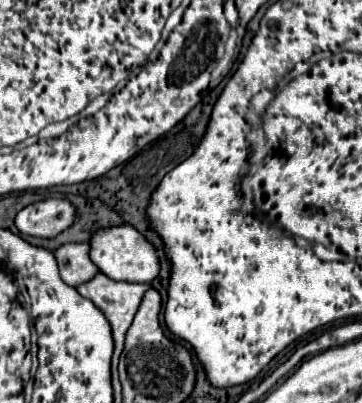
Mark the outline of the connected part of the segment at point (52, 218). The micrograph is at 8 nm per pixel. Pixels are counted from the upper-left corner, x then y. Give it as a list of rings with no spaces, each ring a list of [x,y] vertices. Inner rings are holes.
[[[64,198],[34,202],[18,212],[16,228],[22,234],[38,238],[56,238],[76,222],[76,206]]]

